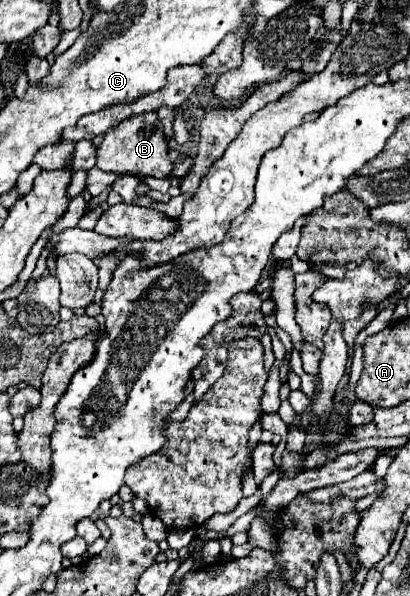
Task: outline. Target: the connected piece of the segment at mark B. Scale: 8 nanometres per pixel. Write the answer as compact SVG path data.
M156 113L134 115L122 121L118 127L110 129L98 147L96 165L102 171L112 171L112 173L138 173L146 177L168 177L172 171L172 165L168 161L168 143L162 135L162 125Z

